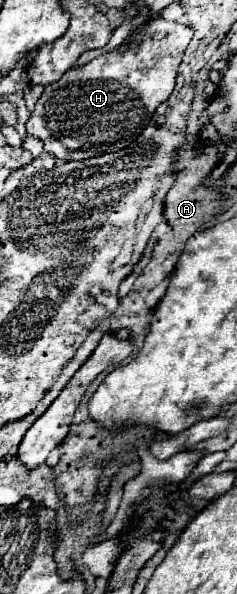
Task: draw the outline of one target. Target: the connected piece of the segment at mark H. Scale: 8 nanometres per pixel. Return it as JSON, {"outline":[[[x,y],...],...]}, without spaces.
{"outline":[[[161,17],[147,23],[145,31],[147,33],[141,35],[141,41],[137,41],[125,53],[103,53],[83,67],[69,69],[59,81],[45,87],[35,105],[35,111],[27,121],[27,133],[39,137],[45,143],[47,153],[65,161],[85,161],[103,153],[119,151],[141,135],[141,131],[149,125],[155,109],[173,93],[177,67],[193,37],[193,29],[179,23],[169,23]]]}

